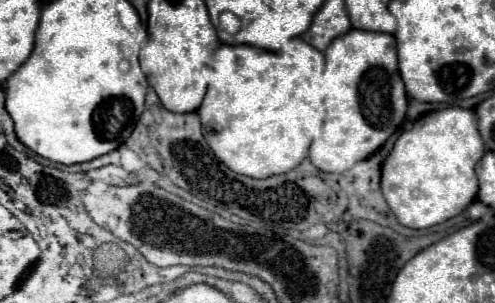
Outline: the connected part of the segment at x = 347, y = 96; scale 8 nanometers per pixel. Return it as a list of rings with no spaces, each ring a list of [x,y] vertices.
[[[350,29],[346,35],[340,35],[330,43],[326,49],[326,125],[320,137],[316,137],[310,145],[308,159],[314,167],[326,171],[326,173],[342,173],[348,171],[354,163],[370,157],[374,151],[378,151],[384,141],[398,129],[398,125],[406,117],[408,97],[404,91],[402,77],[398,73],[396,63],[396,41],[388,33],[372,33],[372,31],[360,31]]]

